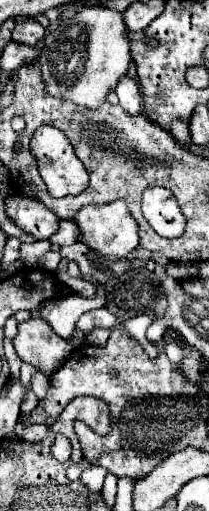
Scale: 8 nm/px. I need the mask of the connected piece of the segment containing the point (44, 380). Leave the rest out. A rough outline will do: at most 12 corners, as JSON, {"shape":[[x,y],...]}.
{"shape":[[37,371],[31,378],[31,388],[39,400],[48,391],[49,379]]}

